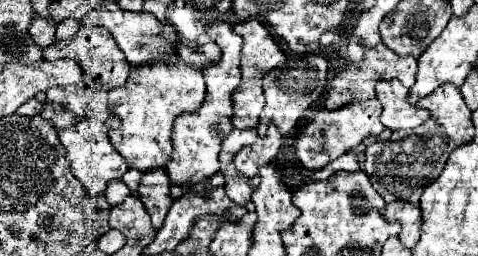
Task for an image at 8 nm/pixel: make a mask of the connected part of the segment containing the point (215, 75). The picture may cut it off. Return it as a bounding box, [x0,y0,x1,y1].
[166,22,242,184]

